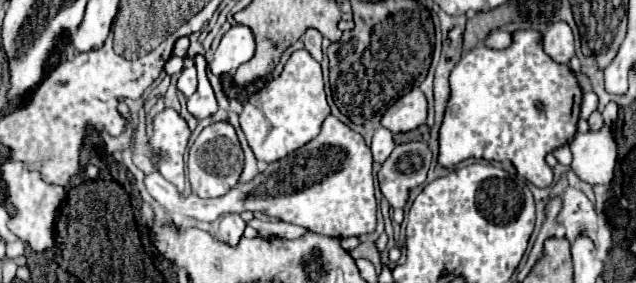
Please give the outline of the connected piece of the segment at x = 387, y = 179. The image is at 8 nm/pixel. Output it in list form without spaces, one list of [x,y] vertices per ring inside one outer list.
[[[426,143],[396,145],[378,171],[380,191],[392,209],[404,207],[410,191],[424,183],[430,161],[432,157]]]

